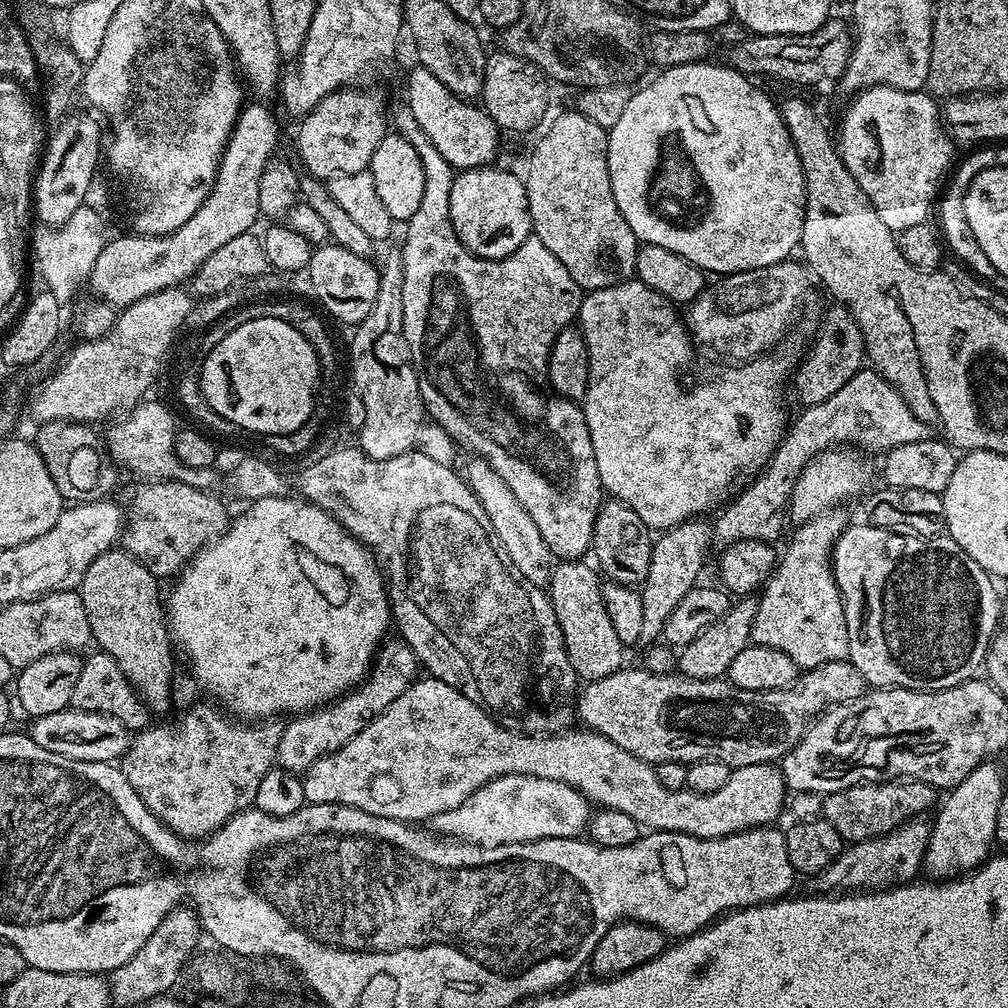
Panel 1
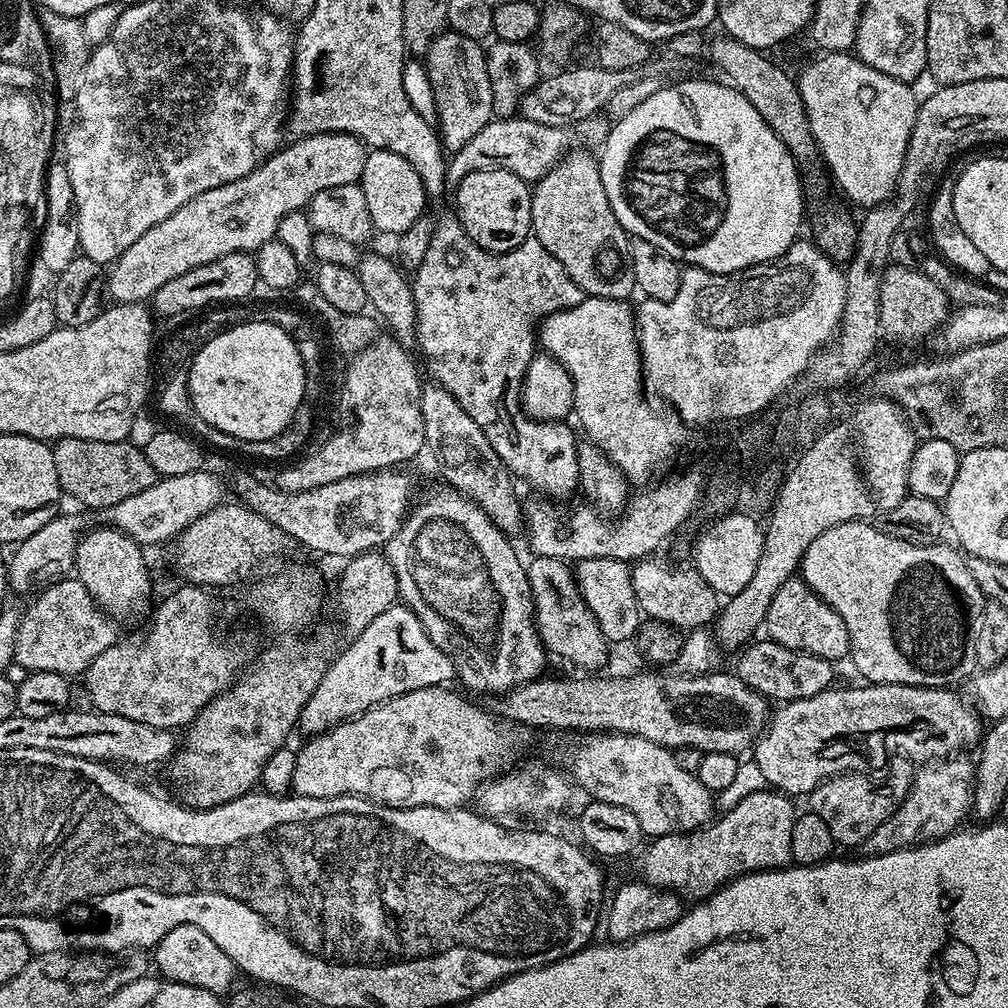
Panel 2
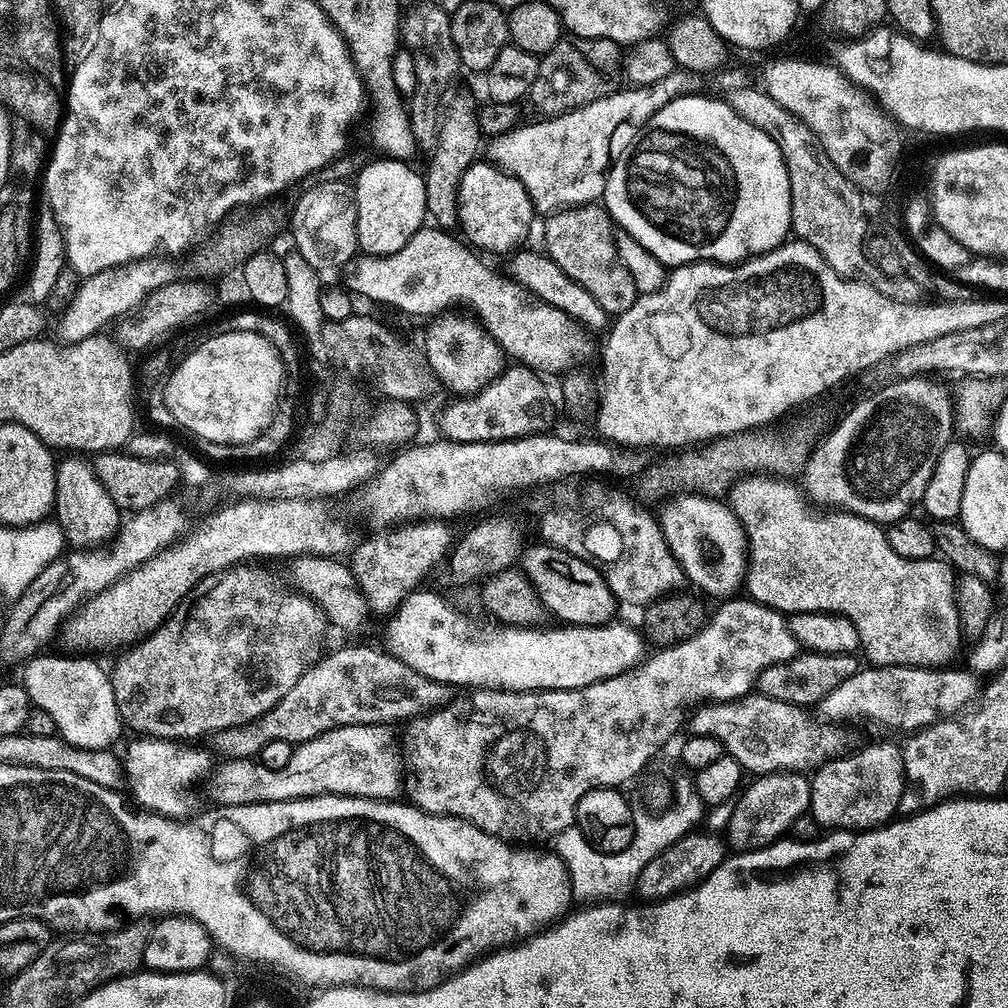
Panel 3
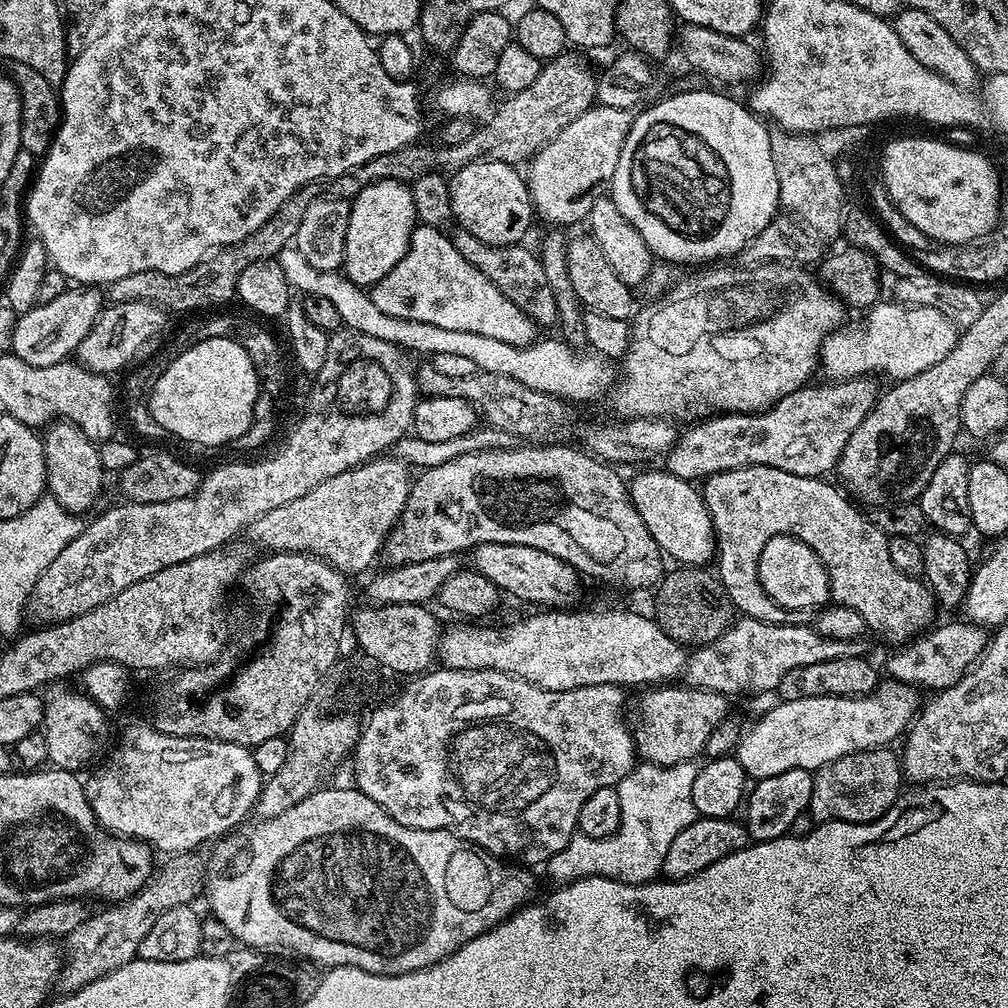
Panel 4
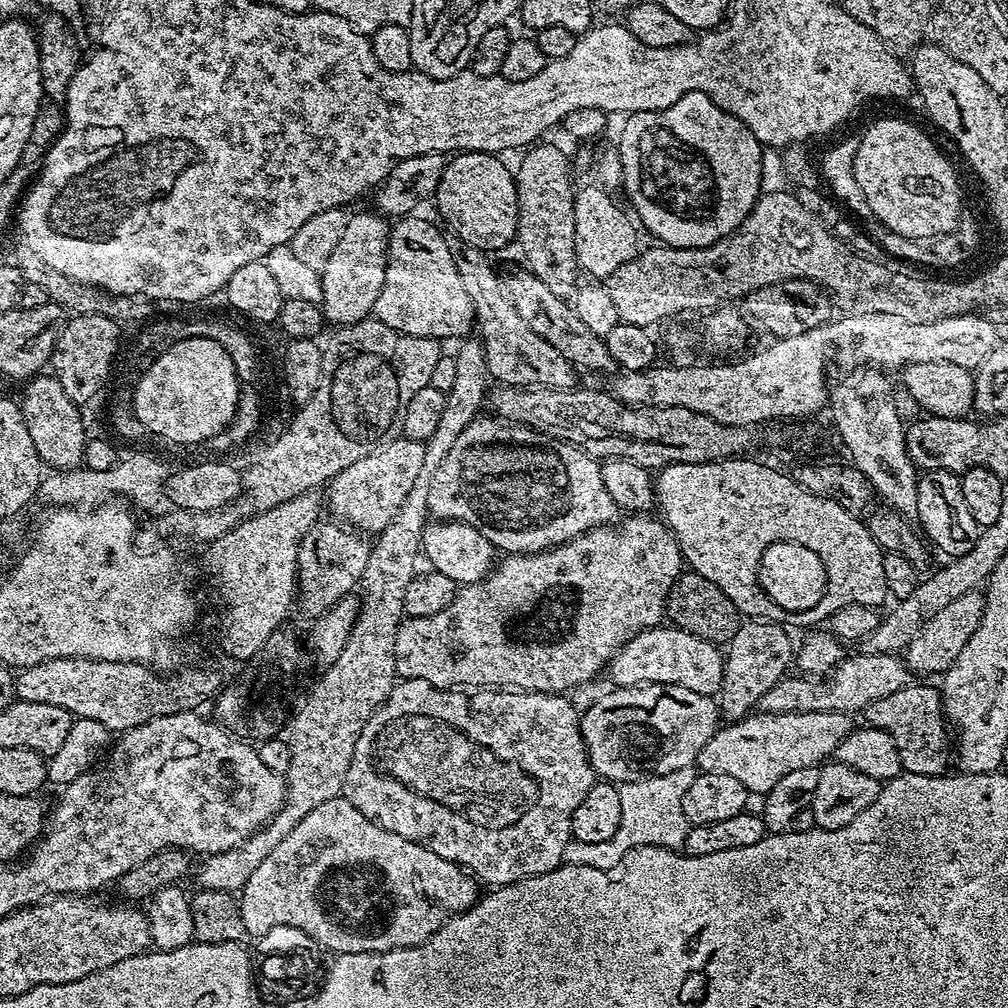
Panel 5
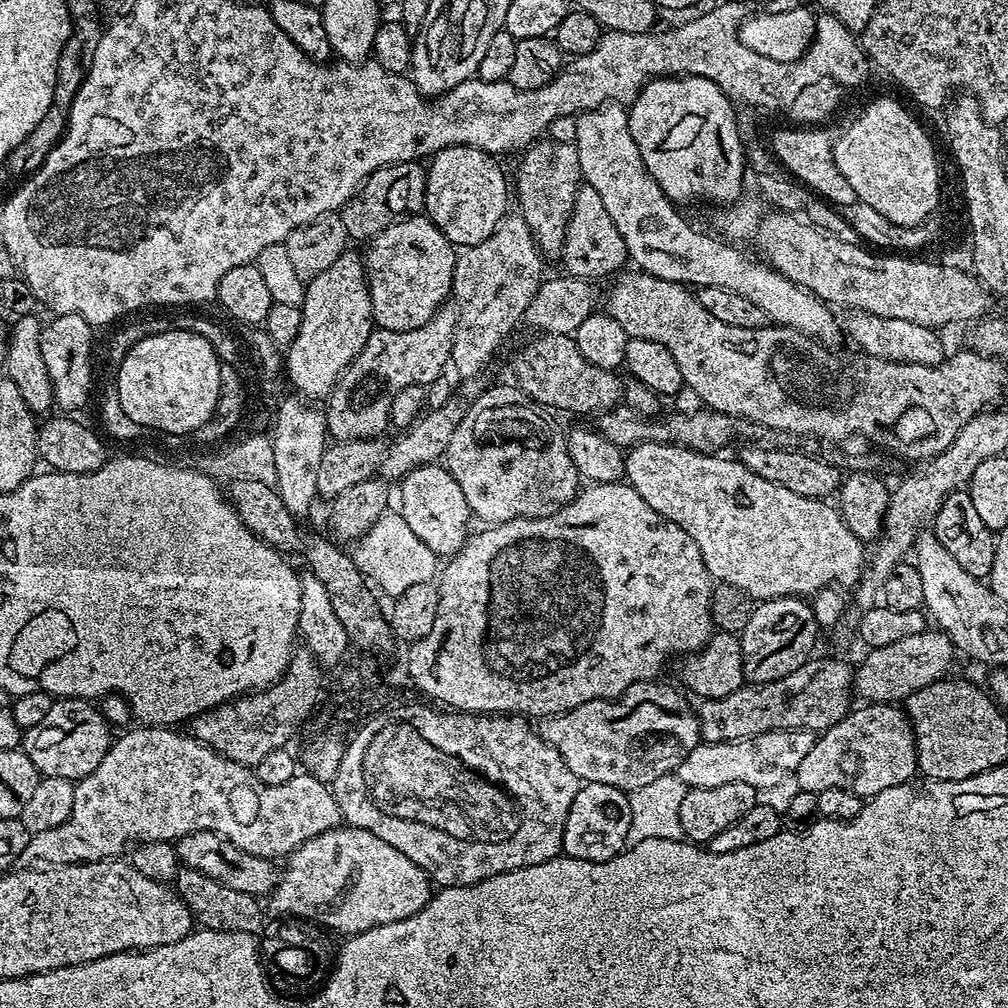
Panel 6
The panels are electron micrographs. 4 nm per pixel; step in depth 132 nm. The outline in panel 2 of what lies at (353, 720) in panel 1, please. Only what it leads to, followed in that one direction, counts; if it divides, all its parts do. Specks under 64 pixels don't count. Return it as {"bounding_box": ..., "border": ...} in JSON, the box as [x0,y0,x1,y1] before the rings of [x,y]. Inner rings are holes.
{"bounding_box":[298,602,456,737],"border":[[[397,602],[382,610],[382,614],[358,634],[354,643],[328,665],[322,682],[318,682],[314,694],[310,694],[310,702],[302,706],[298,728],[305,732],[305,737],[320,736],[345,720],[354,720],[410,690],[439,688],[452,682],[448,680],[456,679],[456,668],[449,656],[430,642],[416,615]]]}

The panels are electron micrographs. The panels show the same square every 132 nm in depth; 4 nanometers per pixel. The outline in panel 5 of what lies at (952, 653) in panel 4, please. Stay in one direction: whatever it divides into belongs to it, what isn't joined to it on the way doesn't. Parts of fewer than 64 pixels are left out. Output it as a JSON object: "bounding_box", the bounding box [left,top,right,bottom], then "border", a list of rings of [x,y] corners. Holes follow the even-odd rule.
{"bounding_box":[758,654,910,713],"border":[[[855,654],[849,655],[837,664],[827,675],[811,674],[785,675],[779,680],[758,705],[762,712],[847,712],[859,713],[868,704],[894,690],[902,690],[910,682],[910,669],[896,654]]]}

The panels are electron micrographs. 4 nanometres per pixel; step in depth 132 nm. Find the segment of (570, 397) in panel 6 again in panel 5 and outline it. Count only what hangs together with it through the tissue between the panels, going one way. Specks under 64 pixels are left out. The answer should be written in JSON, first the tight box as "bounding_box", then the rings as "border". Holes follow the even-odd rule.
{"bounding_box":[448,236,577,388],"border":[[[455,236],[449,237],[448,249],[454,258],[454,266],[461,275],[462,286],[475,308],[478,332],[487,355],[488,375],[501,385],[541,388],[577,387],[577,369],[571,360],[567,360],[540,338],[526,318],[518,313],[509,299],[502,278],[496,274],[490,264],[489,255],[468,242],[462,242]]]}

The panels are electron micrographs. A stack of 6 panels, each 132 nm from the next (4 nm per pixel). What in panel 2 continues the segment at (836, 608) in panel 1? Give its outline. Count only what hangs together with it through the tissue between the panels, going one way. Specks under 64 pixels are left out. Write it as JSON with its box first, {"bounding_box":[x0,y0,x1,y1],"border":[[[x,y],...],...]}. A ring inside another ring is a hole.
{"bounding_box":[762,578,850,662],"border":[[[800,578],[787,580],[782,590],[774,594],[774,602],[770,602],[762,628],[767,639],[795,652],[809,652],[811,656],[821,656],[833,662],[849,655],[850,634],[846,630],[846,622],[842,622],[835,610]]]}

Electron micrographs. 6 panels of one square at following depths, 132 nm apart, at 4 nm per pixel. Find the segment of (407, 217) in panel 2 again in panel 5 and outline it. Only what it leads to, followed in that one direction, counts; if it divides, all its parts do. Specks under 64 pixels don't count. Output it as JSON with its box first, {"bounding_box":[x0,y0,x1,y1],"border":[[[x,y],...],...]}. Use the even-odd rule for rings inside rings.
{"bounding_box":[320,211,390,325],"border":[[[353,211],[349,215],[342,239],[320,273],[324,319],[329,325],[357,324],[375,313],[378,294],[382,294],[382,282],[386,282],[390,224],[383,215],[372,212]]]}

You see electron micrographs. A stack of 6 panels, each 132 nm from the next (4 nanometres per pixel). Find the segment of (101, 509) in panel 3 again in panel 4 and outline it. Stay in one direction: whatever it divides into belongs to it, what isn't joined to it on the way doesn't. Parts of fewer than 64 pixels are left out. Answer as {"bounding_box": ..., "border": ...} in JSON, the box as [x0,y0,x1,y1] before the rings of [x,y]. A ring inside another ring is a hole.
{"bounding_box":[42,420,106,513],"border":[[[60,420],[43,433],[42,443],[48,479],[47,491],[67,512],[91,513],[106,479],[97,441],[86,438],[86,434],[82,434],[82,430],[78,430],[78,426],[74,426],[68,420]]]}

